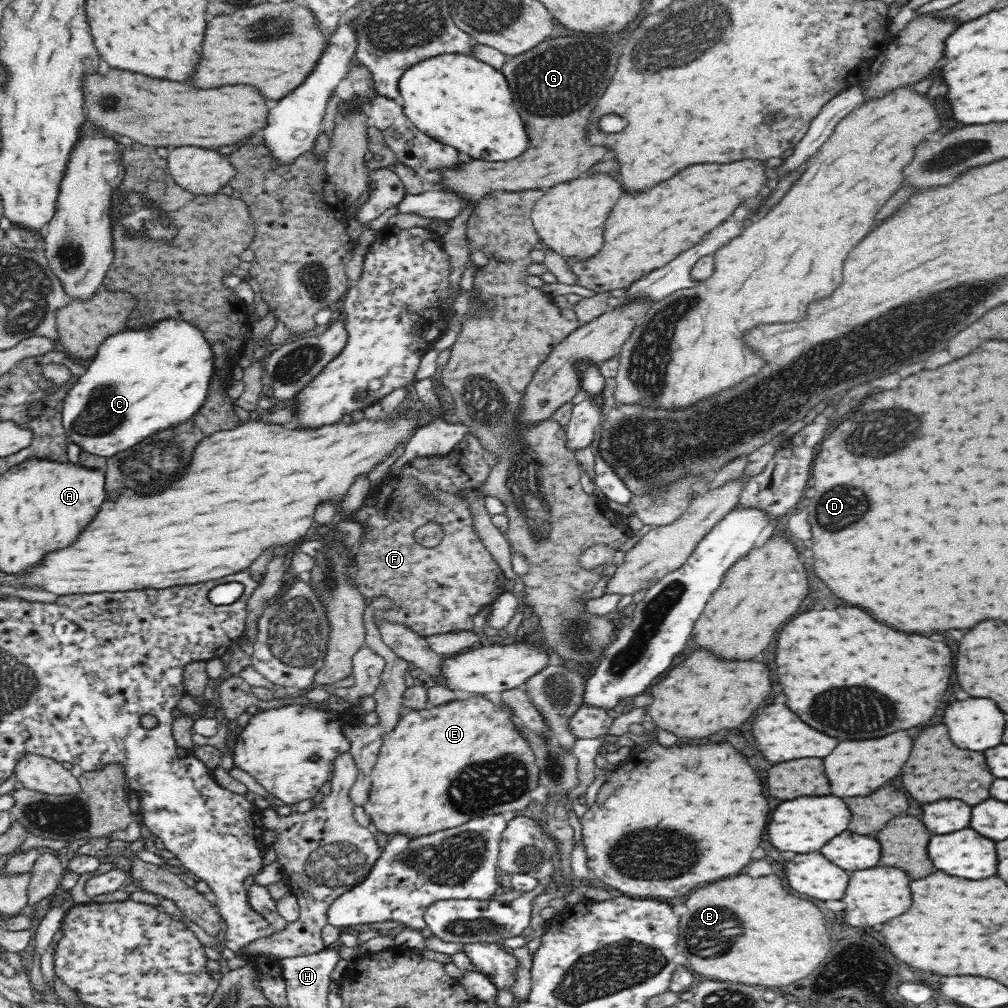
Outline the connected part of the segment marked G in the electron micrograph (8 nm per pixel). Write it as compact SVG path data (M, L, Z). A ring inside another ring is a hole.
M580 32L576 36L548 37L532 50L510 58L500 68L508 80L518 112L526 122L526 132L530 134L532 146L526 156L518 158L518 162L490 164L474 160L472 164L462 164L460 170L442 170L445 174L442 188L457 192L468 199L468 208L452 220L450 232L439 239L441 249L449 258L448 292L439 300L443 313L452 310L462 274L470 260L472 247L465 232L468 217L472 214L472 205L493 190L512 192L547 189L561 182L583 177L610 150L606 146L588 143L586 136L590 126L590 114L608 84L612 82L620 56L620 48L606 34Z

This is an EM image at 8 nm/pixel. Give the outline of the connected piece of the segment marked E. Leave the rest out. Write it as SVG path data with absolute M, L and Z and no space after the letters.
M486 695L454 699L426 709L406 709L391 731L383 736L370 776L372 786L368 802L363 807L365 814L371 816L371 822L378 830L388 835L406 833L415 837L456 828L471 818L500 813L511 816L516 810L526 808L532 802L530 792L539 785L540 769L534 749L522 735L514 716L504 702L496 704Z

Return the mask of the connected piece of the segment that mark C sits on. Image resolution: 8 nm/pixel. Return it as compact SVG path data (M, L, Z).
M170 317L158 319L143 328L130 329L126 326L102 341L86 372L74 387L63 393L63 429L82 450L110 458L150 440L158 432L192 421L206 403L214 374L214 352L198 327Z

